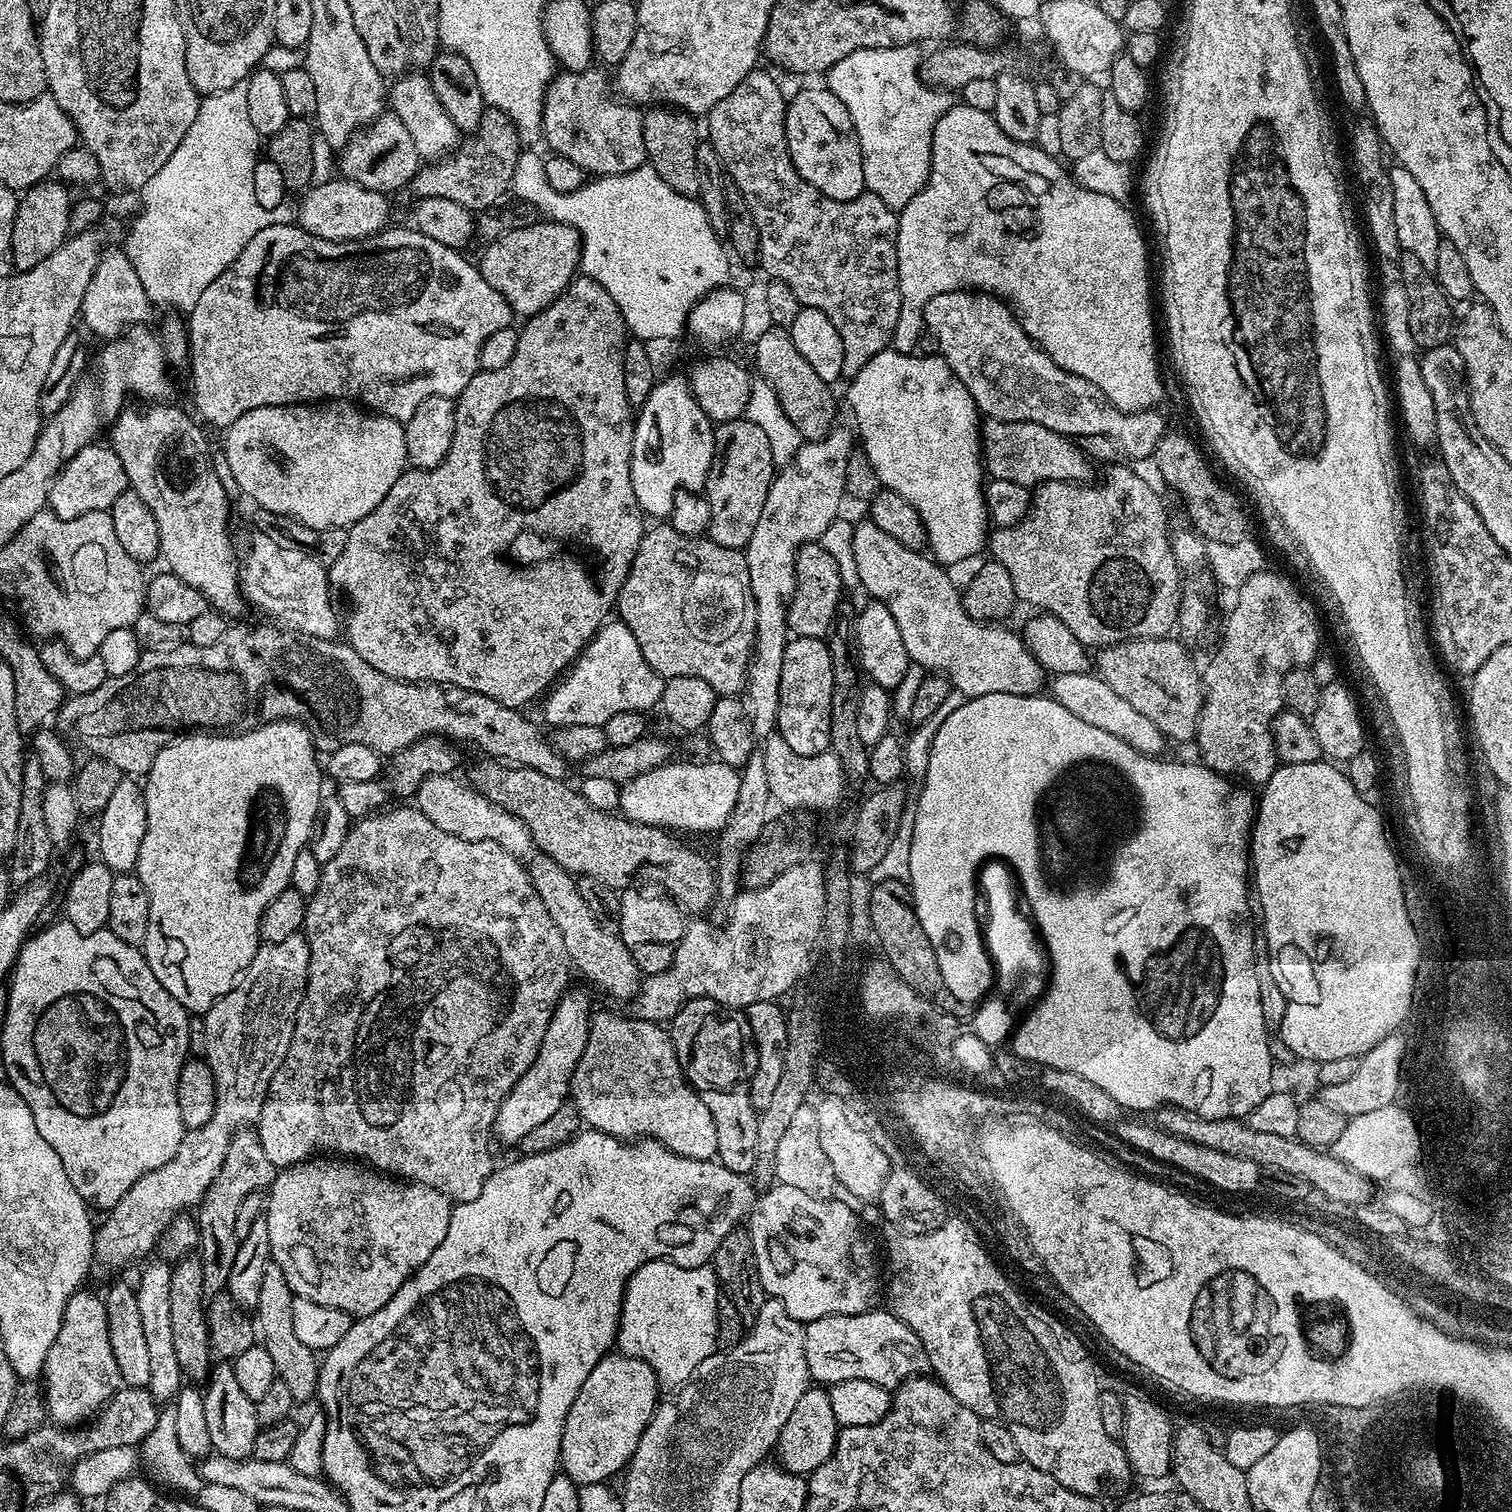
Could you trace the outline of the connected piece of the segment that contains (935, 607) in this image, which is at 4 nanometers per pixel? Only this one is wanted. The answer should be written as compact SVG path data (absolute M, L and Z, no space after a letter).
M862 520L852 536L852 560L868 596L885 604L894 616L911 661L921 669L947 677L953 689L958 694L962 693L965 699L994 693L1033 696L1043 689L1041 686L1043 682L1045 685L1046 671L1029 652L1021 635L1004 628L1005 625L972 618L964 608L958 586L956 588L946 574L947 569L931 557L917 549L902 546L896 538L891 538L890 534L878 529L872 521Z

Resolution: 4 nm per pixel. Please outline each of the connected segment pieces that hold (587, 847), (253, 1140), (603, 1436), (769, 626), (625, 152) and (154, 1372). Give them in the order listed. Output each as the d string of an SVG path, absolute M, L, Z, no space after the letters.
M484 758L481 761L481 764L476 764L472 768L472 777L470 777L472 787L482 793L490 802L502 806L510 814L518 817L530 830L533 845L543 855L558 862L558 866L562 866L573 876L598 878L598 882L620 890L628 884L627 880L635 872L648 868L649 878L664 884L663 891L685 913L704 914L700 912L706 911L711 906L712 899L714 901L717 899L718 889L713 861L707 860L706 857L687 848L686 845L679 844L676 841L679 839L671 831L639 824L628 820L623 814L598 810L594 806L590 806L590 802L586 802L583 794L573 785L571 788L564 780L555 780L546 774L538 774L538 770L513 766L491 758Z
M241 1130L232 1136L226 1158L222 1162L222 1170L218 1170L194 1216L205 1293L215 1294L227 1289L230 1269L234 1266L234 1257L238 1255L240 1245L240 1239L234 1230L238 1206L242 1206L243 1200L250 1194L271 1189L277 1171L274 1162L266 1158L266 1150L262 1150L259 1131Z
M623 1354L603 1356L598 1366L590 1370L590 1378L582 1382L574 1402L570 1402L560 1443L559 1467L563 1475L583 1486L611 1481L615 1472L627 1469L650 1418L656 1413L660 1391L662 1385L656 1379L656 1371L646 1362Z
M833 427L820 440L801 443L792 461L773 475L766 506L762 506L762 518L758 518L748 547L743 549L756 603L756 645L748 661L746 709L752 731L760 738L769 735L776 726L782 654L790 639L786 598L796 588L796 555L802 545L821 539L820 535L839 514L840 503L846 500L846 464L854 451L854 432L851 427L840 427Z
M591 66L583 72L560 70L553 75L544 98L542 137L543 143L545 145L548 143L555 155L569 159L587 174L596 178L617 176L618 174L626 174L630 170L638 170L645 167L648 158L641 109L617 99L610 91L609 77L607 80L599 70L601 71L599 67Z
M156 1258L153 1264L143 1265L144 1273L140 1276L140 1284L135 1285L138 1298L138 1311L142 1317L142 1331L146 1334L146 1351L150 1361L150 1382L147 1389L157 1402L175 1401L182 1387L182 1373L178 1366L178 1358L174 1351L174 1338L170 1327L170 1274L169 1263Z

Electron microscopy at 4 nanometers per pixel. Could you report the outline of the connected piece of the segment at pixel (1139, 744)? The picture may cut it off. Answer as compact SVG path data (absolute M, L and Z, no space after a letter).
M1091 671L1082 674L1053 675L1050 686L1051 682L1051 699L1066 706L1066 710L1082 718L1082 722L1090 722L1090 726L1098 726L1098 730L1106 730L1106 734L1114 734L1116 741L1121 745L1129 744L1133 748L1131 749L1133 753L1154 757L1159 757L1163 753L1160 751L1163 750L1164 744L1166 745L1166 738L1162 730L1158 730L1158 726L1154 726L1154 722L1150 722L1146 714L1134 710L1134 706L1130 706L1126 698L1114 694L1114 690L1110 690L1108 683L1100 679L1099 675Z

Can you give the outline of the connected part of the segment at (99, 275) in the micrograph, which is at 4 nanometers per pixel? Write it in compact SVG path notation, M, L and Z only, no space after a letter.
M122 250L105 251L101 255L98 266L94 270L94 278L86 290L86 298L82 298L79 315L82 324L96 336L102 336L103 341L116 339L129 326L140 326L151 314L153 301L148 299L142 286L142 278L138 278L138 270L130 262L130 258Z

